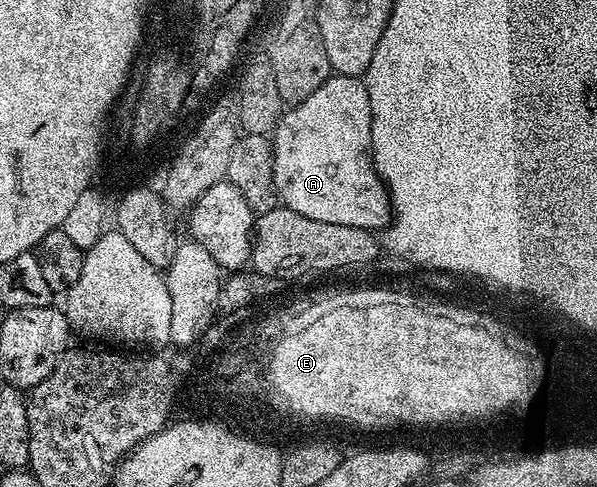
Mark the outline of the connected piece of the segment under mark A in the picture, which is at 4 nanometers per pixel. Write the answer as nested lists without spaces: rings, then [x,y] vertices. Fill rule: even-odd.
[[[331,75],[308,99],[304,99],[299,105],[287,108],[278,120],[278,125],[272,134],[272,148],[274,151],[274,189],[278,192],[278,200],[285,208],[296,211],[308,219],[320,219],[320,223],[340,223],[340,227],[360,227],[371,231],[385,230],[392,221],[390,207],[390,192],[386,190],[386,184],[380,180],[374,170],[374,161],[370,157],[370,140],[372,139],[372,107],[368,103],[368,91],[362,77],[343,77]]]

